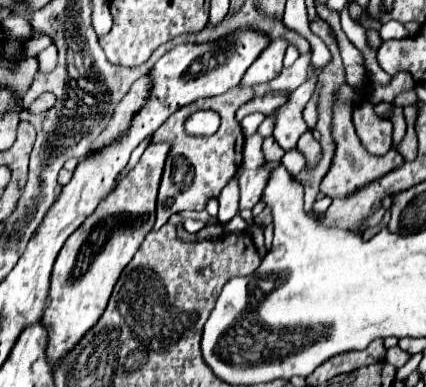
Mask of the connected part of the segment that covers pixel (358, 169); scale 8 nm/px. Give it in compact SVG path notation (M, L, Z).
M344 82L336 94L334 94L334 104L332 104L332 140L336 144L336 150L334 150L334 158L332 158L332 164L326 172L326 176L322 178L320 182L320 192L330 196L332 200L334 198L348 198L348 194L354 194L356 190L362 190L364 186L372 184L374 180L382 178L384 174L392 172L394 168L398 168L400 164L404 164L404 158L400 158L396 146L402 142L404 134L406 134L406 122L404 122L404 114L402 114L402 108L396 108L392 110L391 122L393 126L400 126L398 134L394 136L394 148L384 154L384 156L372 156L364 150L364 146L360 144L358 136L356 136L356 130L352 126L352 112L362 104L366 102L368 98L368 90L370 90L370 82L366 82L362 88L354 88L350 86L348 82Z

